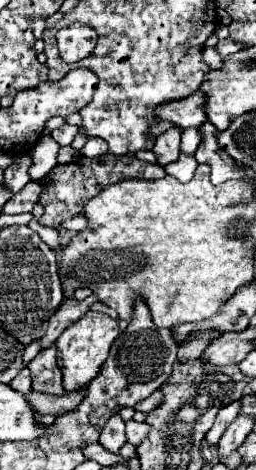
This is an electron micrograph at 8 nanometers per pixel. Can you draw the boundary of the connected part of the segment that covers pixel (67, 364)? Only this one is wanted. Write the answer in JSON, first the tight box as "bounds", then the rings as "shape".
{"bounds":[56,310,120,392],"shape":[[[92,310],[86,312],[80,320],[70,324],[60,334],[60,338],[56,340],[56,352],[58,352],[58,366],[64,376],[64,390],[66,392],[88,386],[92,382],[92,378],[96,378],[96,374],[100,372],[100,366],[108,358],[108,350],[118,334],[120,334],[120,328],[114,318],[110,318],[102,312],[92,312]]]}

